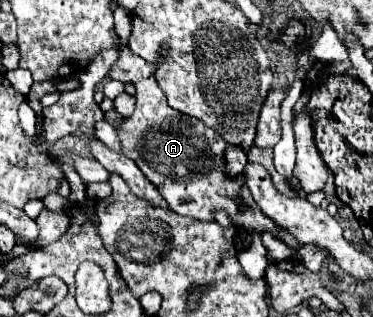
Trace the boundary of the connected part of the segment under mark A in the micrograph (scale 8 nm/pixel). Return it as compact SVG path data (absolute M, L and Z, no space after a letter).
M123 48L123 54L109 72L109 76L119 82L133 82L137 88L135 96L141 108L135 108L135 112L129 118L125 118L125 122L117 128L117 134L121 138L123 154L129 156L141 168L141 172L155 184L155 188L167 200L171 210L175 210L181 216L193 216L205 222L213 222L215 212L223 210L237 228L245 228L249 232L253 230L257 234L271 232L275 238L279 238L293 250L299 250L303 246L291 234L287 234L287 230L283 230L279 224L267 218L259 210L259 206L255 206L255 200L249 188L245 186L243 174L225 174L227 142L223 142L223 136L219 136L213 128L205 126L199 118L181 114L167 104L163 90L157 86L153 64L139 58L137 54L131 54L129 48Z

